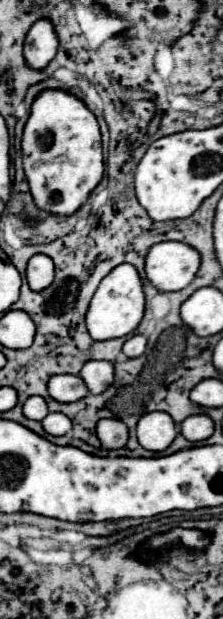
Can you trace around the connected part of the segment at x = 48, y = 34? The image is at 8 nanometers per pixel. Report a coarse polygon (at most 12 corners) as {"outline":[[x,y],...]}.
{"outline":[[47,19],[25,37],[25,63],[45,69],[59,39]]}

